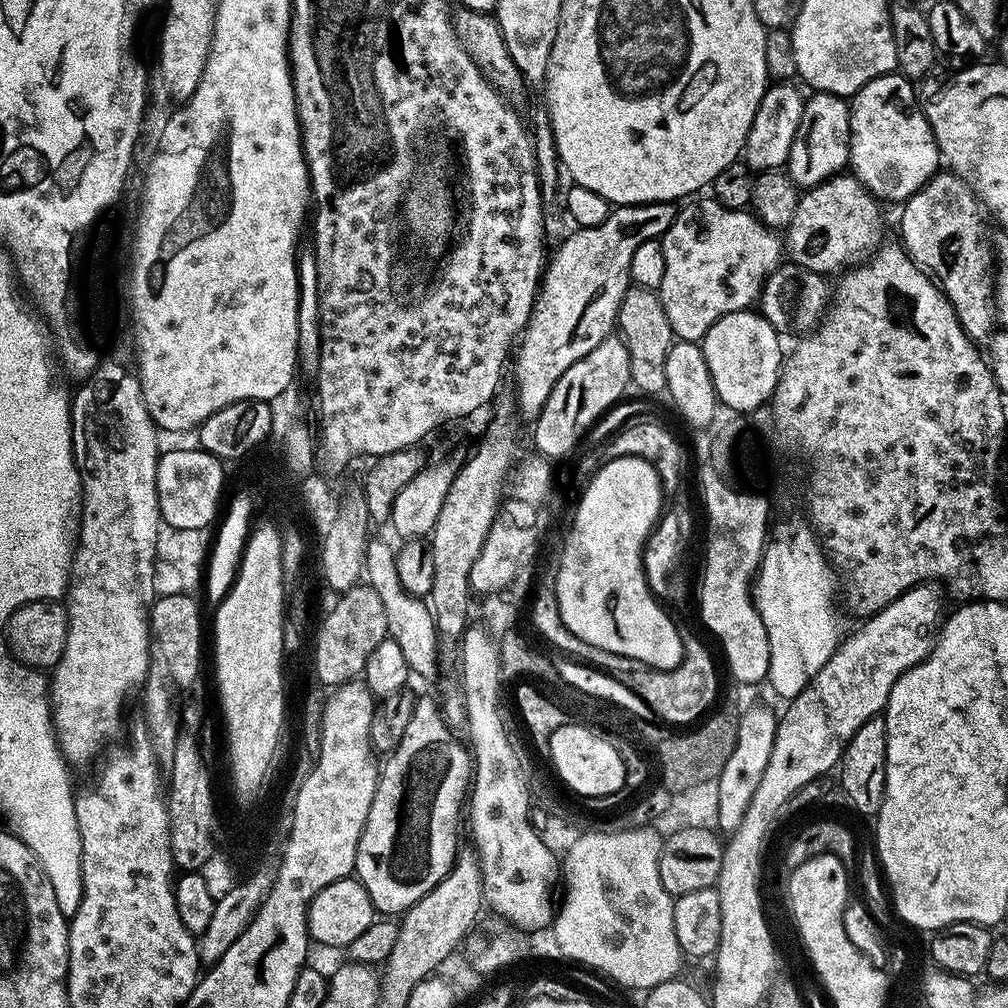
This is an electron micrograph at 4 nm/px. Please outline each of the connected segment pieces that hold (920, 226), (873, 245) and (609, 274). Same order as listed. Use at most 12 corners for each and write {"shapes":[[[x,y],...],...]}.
{"shapes":[[[955,174],[903,205],[902,247],[966,334],[998,328],[985,209]],[[852,174],[800,197],[791,263],[821,278],[885,239],[881,202]],[[675,203],[620,206],[555,249],[518,350],[521,417],[617,331],[638,246]]]}

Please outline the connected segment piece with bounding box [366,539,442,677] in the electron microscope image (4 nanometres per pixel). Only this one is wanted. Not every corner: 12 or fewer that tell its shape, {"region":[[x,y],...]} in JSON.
{"region":[[373,539],[366,580],[417,677],[436,672],[431,607],[398,578],[395,547]]}

